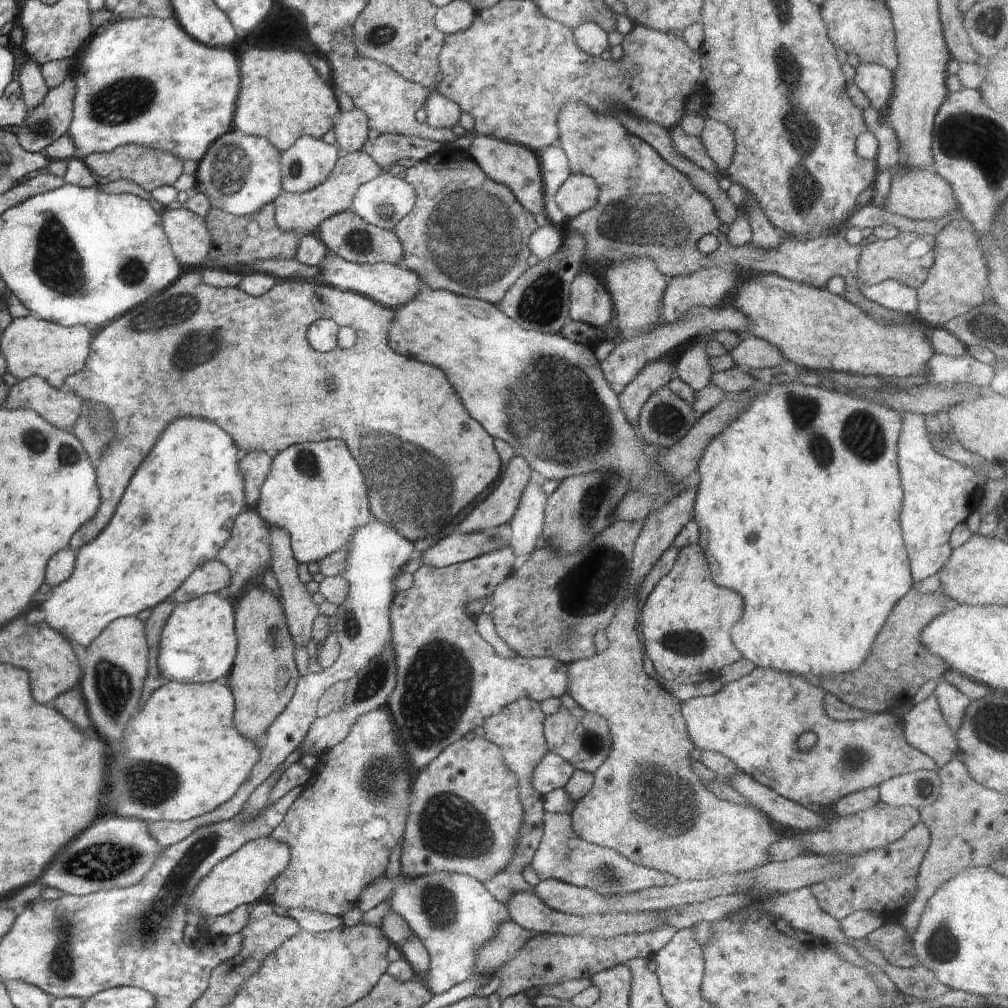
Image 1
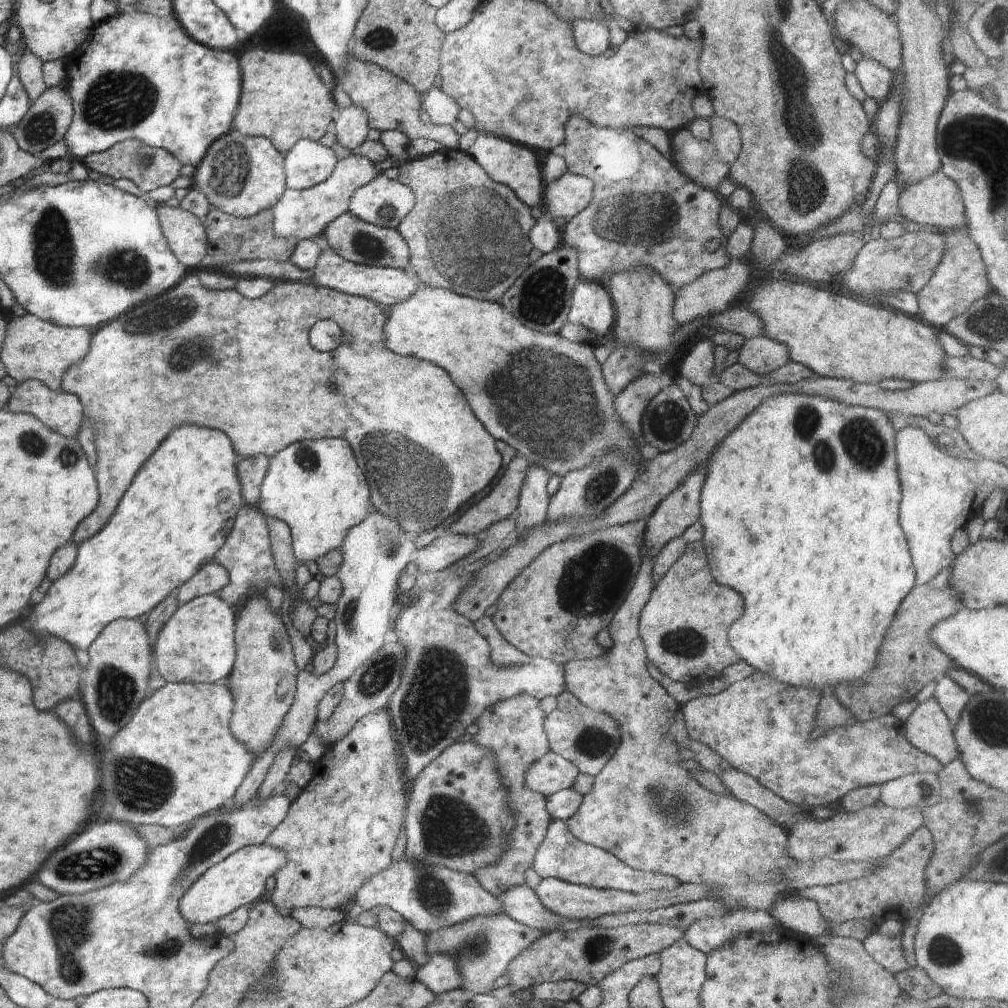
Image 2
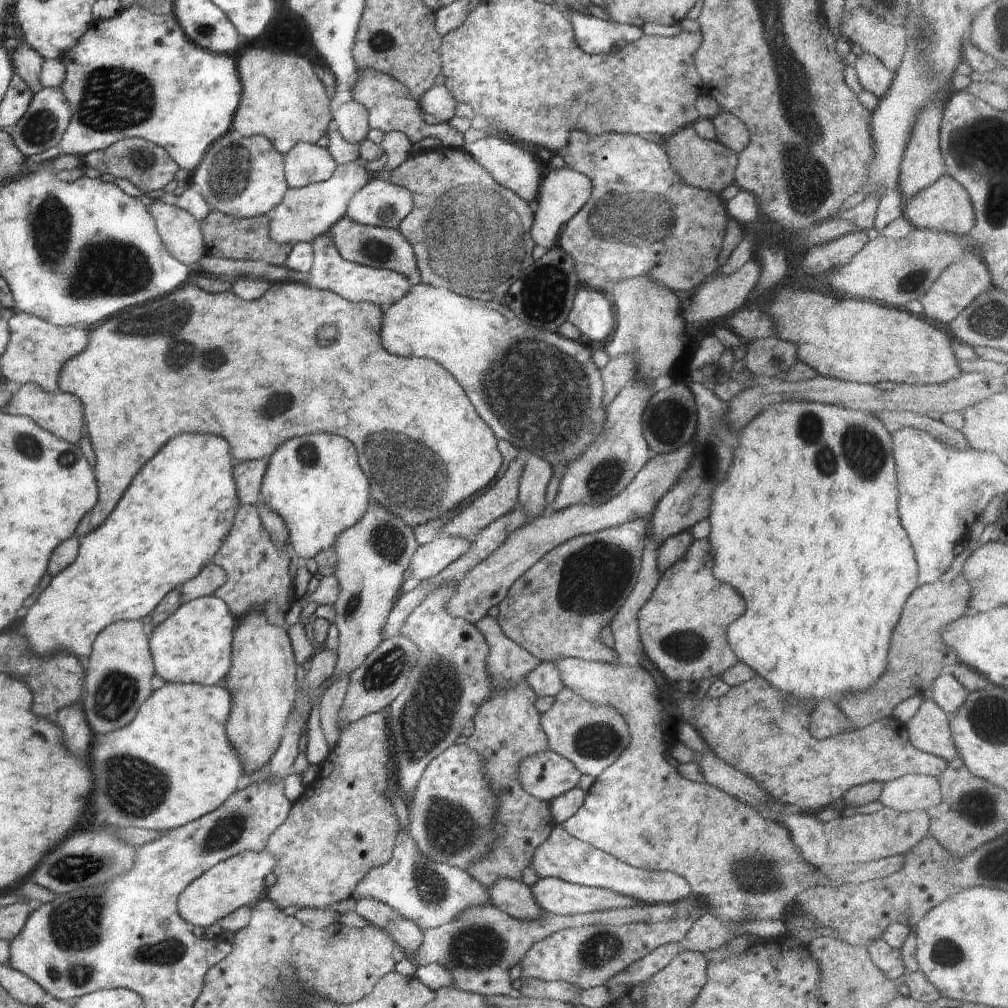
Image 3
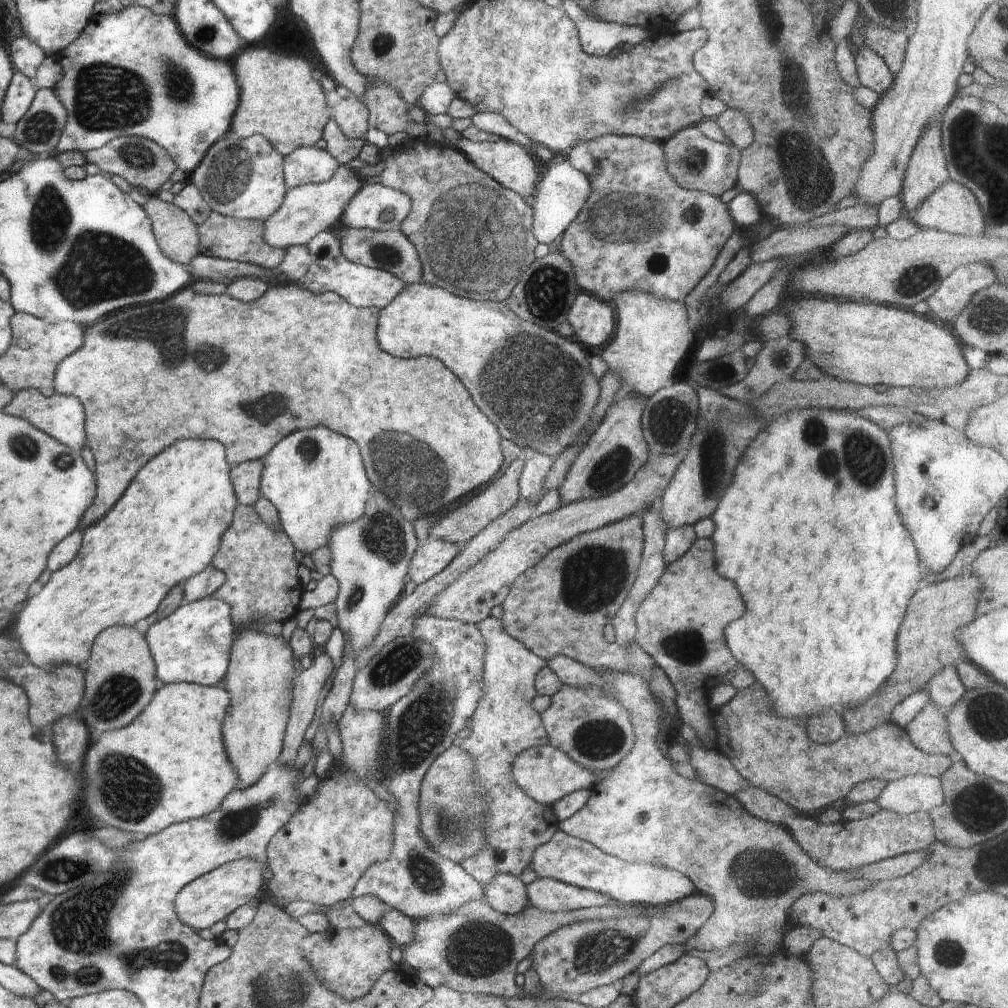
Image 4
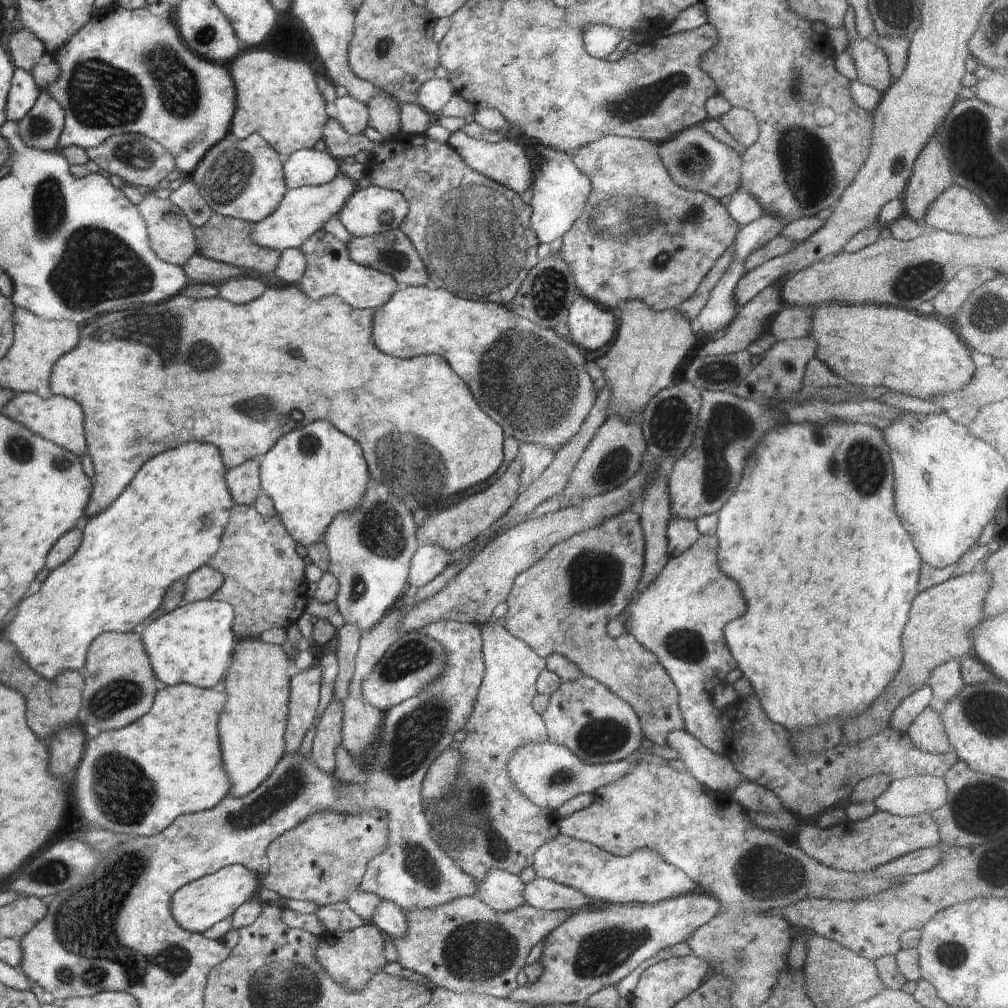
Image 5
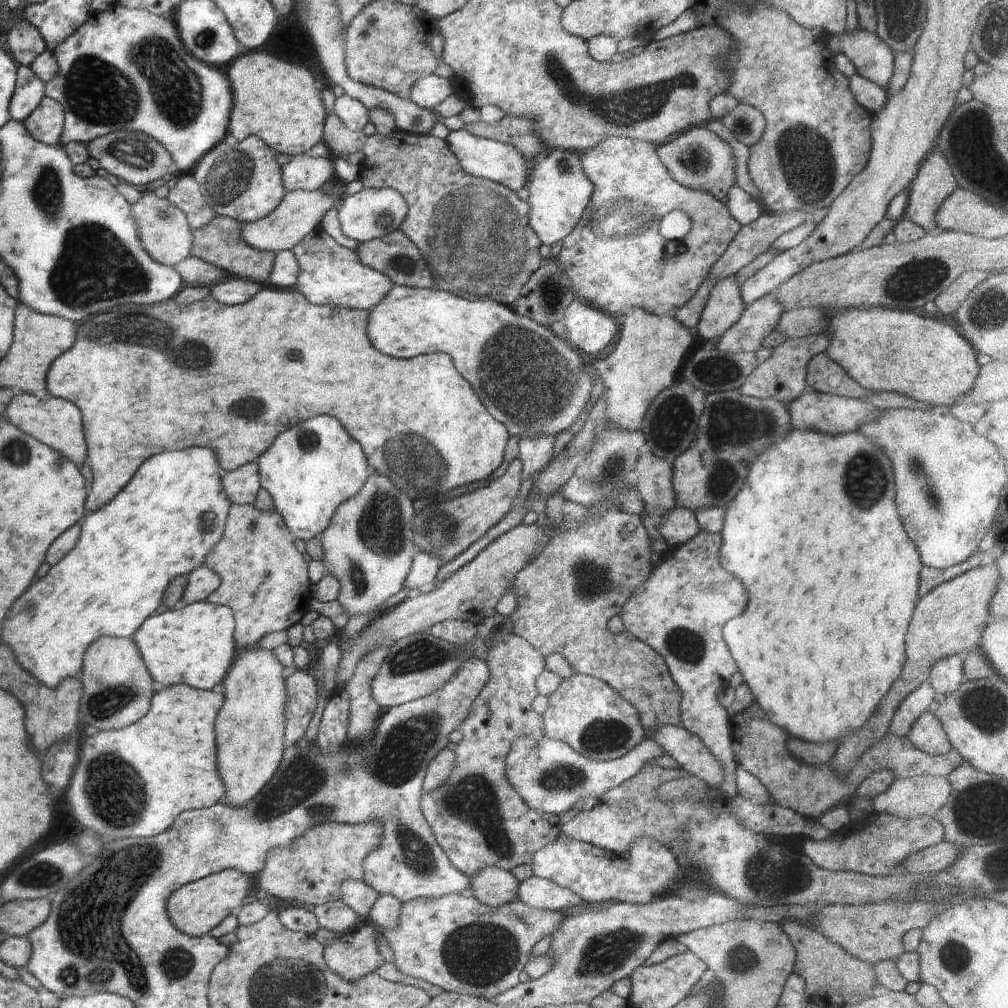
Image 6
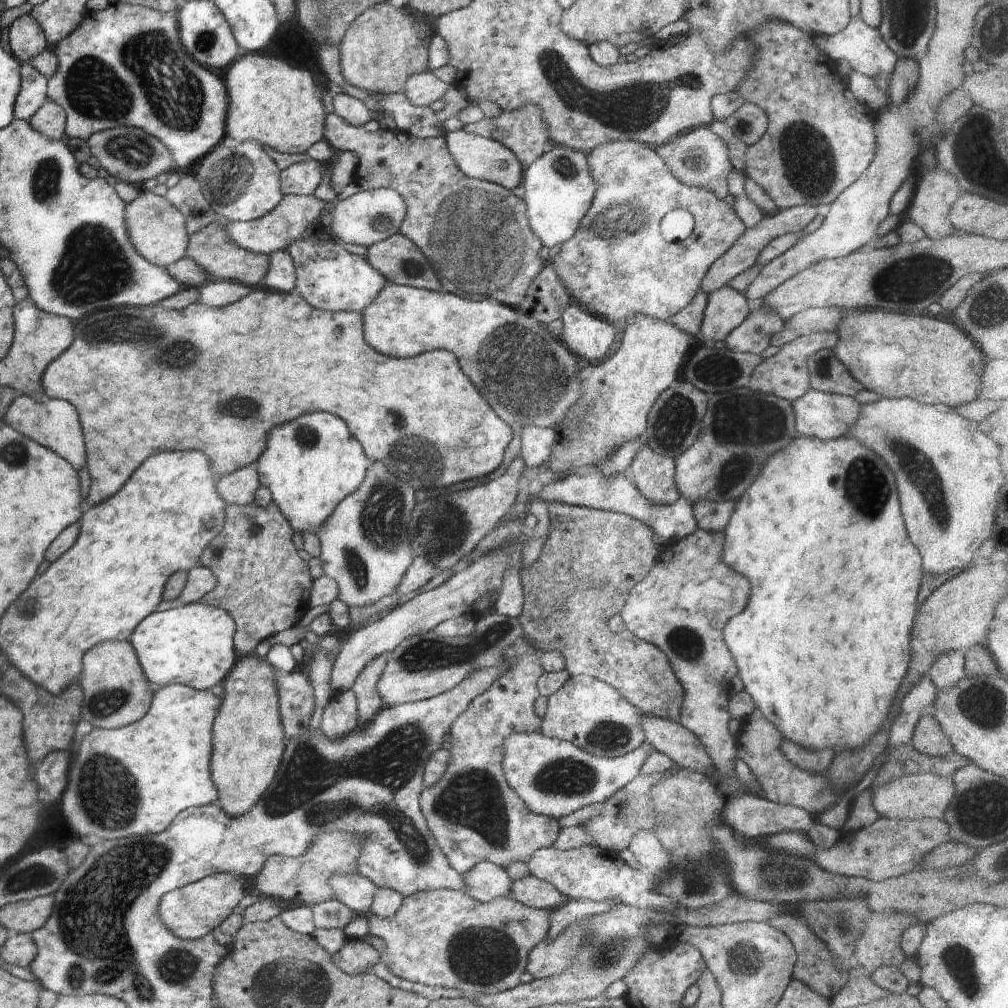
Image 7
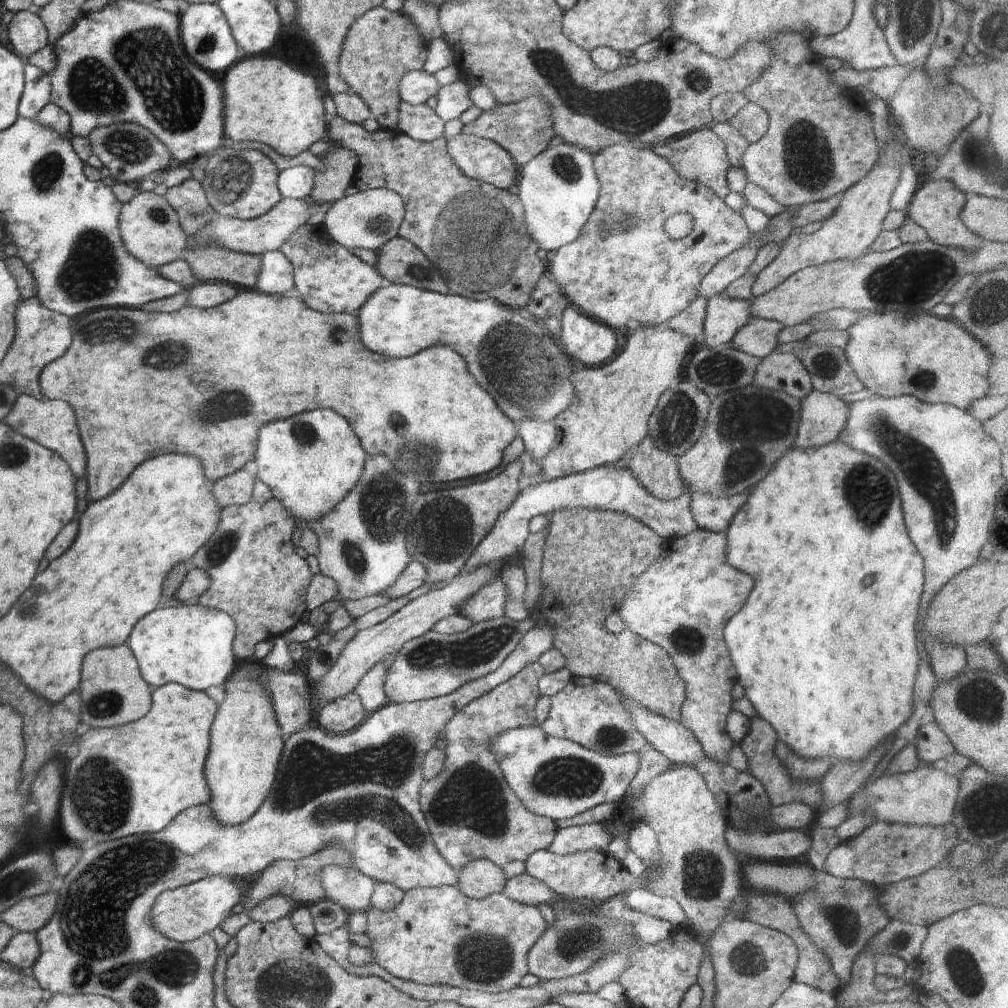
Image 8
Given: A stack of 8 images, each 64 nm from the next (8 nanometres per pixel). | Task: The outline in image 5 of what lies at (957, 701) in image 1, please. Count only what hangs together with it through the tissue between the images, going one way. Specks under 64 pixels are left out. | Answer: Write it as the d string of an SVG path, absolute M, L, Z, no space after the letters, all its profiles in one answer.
M958 659L946 661L935 667L929 680L933 696L941 698L946 703L953 700L965 684L962 676L962 661Z

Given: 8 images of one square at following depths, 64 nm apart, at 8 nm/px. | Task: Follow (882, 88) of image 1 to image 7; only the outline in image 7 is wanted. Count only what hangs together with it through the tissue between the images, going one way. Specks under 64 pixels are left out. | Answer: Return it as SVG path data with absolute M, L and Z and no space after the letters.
M854 16L850 19L848 26L835 35L818 35L814 37L813 44L817 46L819 52L832 58L834 61L846 60L850 64L851 68L859 73L865 74L870 78L876 78L876 76L888 76L892 73L896 63L899 60L897 54L892 52L892 49L884 42L880 32L877 28L868 26L862 16Z

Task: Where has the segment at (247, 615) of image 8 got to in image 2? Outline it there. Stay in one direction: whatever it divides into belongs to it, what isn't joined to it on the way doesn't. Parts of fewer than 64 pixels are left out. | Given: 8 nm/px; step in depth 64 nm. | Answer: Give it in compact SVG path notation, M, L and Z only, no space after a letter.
M245 504L240 508L240 512L236 516L226 542L213 558L214 562L220 564L228 572L230 580L228 586L215 592L216 596L224 600L228 606L232 607L238 602L242 602L242 598L252 596L256 589L263 594L268 584L270 586L282 585L282 578L280 578L280 574L276 570L276 563L272 556L269 530L265 517L257 506Z

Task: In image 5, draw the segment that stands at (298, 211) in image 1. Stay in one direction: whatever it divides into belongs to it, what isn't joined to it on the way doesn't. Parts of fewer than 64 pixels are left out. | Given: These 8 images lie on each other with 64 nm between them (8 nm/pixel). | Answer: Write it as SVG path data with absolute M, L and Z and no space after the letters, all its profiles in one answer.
M343 174L336 176L329 184L321 186L302 186L287 190L273 214L254 223L252 240L264 248L283 251L300 248L305 240L323 228L331 216L338 216L348 198L353 194L356 182Z

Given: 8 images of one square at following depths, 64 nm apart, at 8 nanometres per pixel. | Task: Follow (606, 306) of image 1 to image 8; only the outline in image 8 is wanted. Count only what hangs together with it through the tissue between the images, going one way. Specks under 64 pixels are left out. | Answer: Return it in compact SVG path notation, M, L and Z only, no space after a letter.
M571 305L563 310L561 335L557 341L569 358L576 358L576 360L580 360L582 364L588 364L588 366L608 363L610 356L614 356L616 344L618 344L612 327L584 315L578 308Z

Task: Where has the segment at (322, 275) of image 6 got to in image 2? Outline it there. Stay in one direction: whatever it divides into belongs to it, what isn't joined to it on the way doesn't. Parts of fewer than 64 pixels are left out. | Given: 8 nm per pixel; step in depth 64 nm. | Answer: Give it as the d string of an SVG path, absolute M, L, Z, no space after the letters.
M322 240L319 242L323 245L322 254L313 268L314 282L316 286L326 286L336 292L342 292L350 296L358 296L364 299L374 301L384 308L396 306L404 300L408 300L413 292L418 288L418 281L410 278L405 270L400 268L382 266L382 265L362 265L353 263L338 256L332 248L325 245Z

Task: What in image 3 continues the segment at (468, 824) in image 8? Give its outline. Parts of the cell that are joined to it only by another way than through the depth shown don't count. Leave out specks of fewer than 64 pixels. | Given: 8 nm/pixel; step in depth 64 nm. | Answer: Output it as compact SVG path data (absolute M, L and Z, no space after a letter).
M486 615L475 625L487 640L489 649L486 669L496 692L490 700L480 704L472 720L474 732L463 741L476 754L480 754L484 762L484 776L490 780L490 788L498 802L496 820L500 822L504 832L488 854L482 856L480 862L472 862L465 871L485 889L489 889L501 878L521 880L523 870L531 864L531 855L535 848L548 838L556 822L550 814L549 803L530 796L518 780L520 762L532 754L549 749L547 736L541 725L541 713L535 706L537 696L526 684L526 674L536 668L541 660L520 648L519 644L514 644L502 632L496 617Z

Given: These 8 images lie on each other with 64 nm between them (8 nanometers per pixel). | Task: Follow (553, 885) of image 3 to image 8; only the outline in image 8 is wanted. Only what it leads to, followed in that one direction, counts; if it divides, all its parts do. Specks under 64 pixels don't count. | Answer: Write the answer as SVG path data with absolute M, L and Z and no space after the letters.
M528 873L509 878L504 886L503 893L513 901L532 906L548 904L559 900L558 894L550 890L544 882L530 876Z

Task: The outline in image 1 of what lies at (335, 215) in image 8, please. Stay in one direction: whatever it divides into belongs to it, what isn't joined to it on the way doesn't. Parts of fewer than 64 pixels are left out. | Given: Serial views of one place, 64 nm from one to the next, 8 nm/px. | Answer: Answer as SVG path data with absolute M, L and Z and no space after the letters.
M384 170L358 188L352 210L369 225L393 231L404 216L412 213L416 197L413 186Z

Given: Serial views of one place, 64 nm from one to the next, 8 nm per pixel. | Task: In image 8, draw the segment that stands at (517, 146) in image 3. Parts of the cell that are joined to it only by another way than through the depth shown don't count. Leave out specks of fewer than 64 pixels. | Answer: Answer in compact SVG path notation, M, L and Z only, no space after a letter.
M461 132L447 140L447 146L456 166L474 180L509 189L519 178L520 168L512 156L490 139Z

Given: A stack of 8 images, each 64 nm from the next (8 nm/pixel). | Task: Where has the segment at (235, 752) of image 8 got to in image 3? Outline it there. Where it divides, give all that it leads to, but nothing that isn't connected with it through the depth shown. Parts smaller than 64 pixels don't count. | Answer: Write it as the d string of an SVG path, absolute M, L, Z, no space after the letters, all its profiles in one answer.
M256 608L244 614L240 619L242 622L235 628L232 643L232 662L230 672L226 676L226 689L230 693L232 704L230 714L226 721L226 736L240 756L244 770L248 775L262 768L272 758L278 746L280 746L283 728L288 722L290 712L294 708L294 701L298 691L296 670L298 664L294 658L294 652L288 633L282 626L276 626L268 622L264 610Z

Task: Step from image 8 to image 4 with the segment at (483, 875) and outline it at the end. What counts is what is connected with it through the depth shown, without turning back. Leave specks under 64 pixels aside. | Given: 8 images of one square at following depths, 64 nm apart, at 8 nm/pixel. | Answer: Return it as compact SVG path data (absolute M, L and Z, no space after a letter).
M506 873L497 874L484 887L484 890L484 900L500 913L515 915L530 908L526 885L521 877Z

